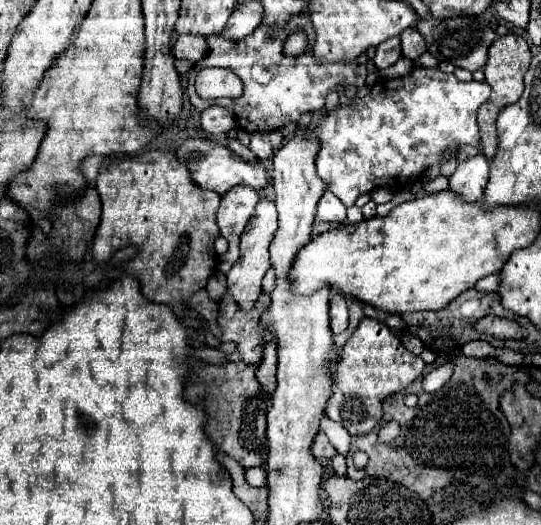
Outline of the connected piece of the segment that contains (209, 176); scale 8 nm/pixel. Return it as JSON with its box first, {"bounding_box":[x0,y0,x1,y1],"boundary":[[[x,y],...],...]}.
{"bounding_box":[176,138,268,194],"boundary":[[[190,138],[178,148],[176,154],[178,154],[178,158],[182,158],[188,164],[192,180],[198,182],[198,186],[214,190],[218,194],[226,194],[236,184],[246,184],[246,186],[252,186],[256,190],[260,190],[268,184],[266,170],[264,170],[260,160],[246,160],[244,162],[240,156],[230,152],[226,146],[218,146],[212,140],[194,140],[194,138]]]}

